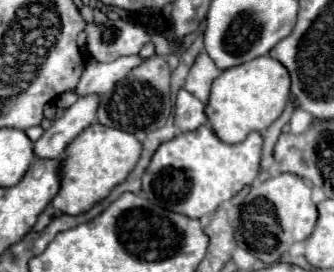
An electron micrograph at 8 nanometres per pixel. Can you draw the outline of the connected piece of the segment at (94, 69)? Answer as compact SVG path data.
M122 56L122 58L118 58L114 62L106 62L106 64L90 58L86 62L84 74L76 86L76 94L78 96L98 94L102 98L104 94L108 94L114 88L114 84L118 80L122 80L140 62L142 62L140 56Z

